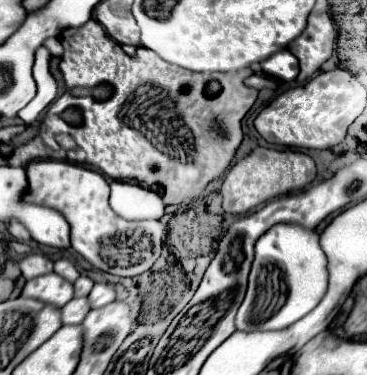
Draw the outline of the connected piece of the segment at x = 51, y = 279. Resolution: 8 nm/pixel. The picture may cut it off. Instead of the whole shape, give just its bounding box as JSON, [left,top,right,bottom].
[22,273,74,307]

